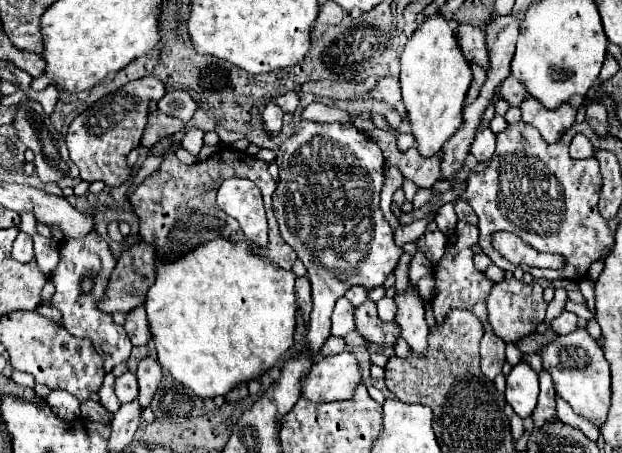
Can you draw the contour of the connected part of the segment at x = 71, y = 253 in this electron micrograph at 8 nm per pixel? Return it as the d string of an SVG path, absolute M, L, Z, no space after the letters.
M89 234L77 240L67 238L65 244L61 246L61 262L51 274L55 282L55 294L49 300L41 302L41 306L51 306L61 312L61 326L65 330L69 330L77 338L87 338L93 342L95 350L105 362L105 368L125 364L133 350L133 344L127 338L123 326L115 324L111 314L103 314L99 310L99 302L103 300L115 264L117 264L115 256L111 254L107 242L99 234Z

